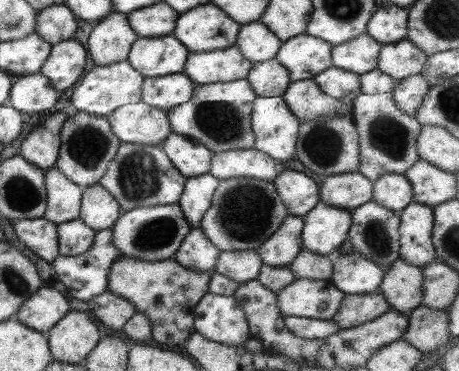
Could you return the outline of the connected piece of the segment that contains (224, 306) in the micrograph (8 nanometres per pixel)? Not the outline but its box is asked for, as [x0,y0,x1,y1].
[193,293,245,345]

